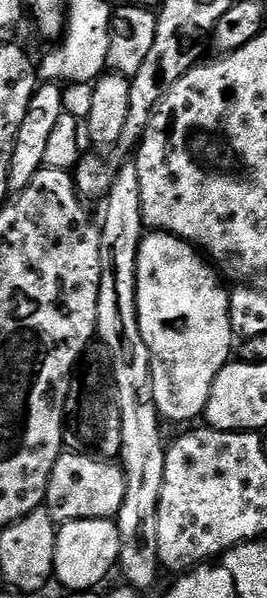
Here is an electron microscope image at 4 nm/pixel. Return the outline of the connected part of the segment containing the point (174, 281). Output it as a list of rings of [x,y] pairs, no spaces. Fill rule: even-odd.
[[[151,231],[143,235],[142,245],[138,251],[138,261],[136,262],[136,302],[138,303],[138,329],[144,338],[144,342],[150,351],[150,390],[154,396],[154,402],[158,407],[158,415],[163,421],[171,420],[174,424],[186,424],[189,420],[194,420],[203,415],[208,406],[208,394],[212,394],[212,382],[216,382],[216,374],[225,364],[231,363],[230,347],[235,347],[236,337],[230,325],[230,292],[224,283],[223,277],[216,271],[213,263],[203,253],[199,252],[194,245],[187,240],[182,240],[178,236],[172,236],[167,232]]]

